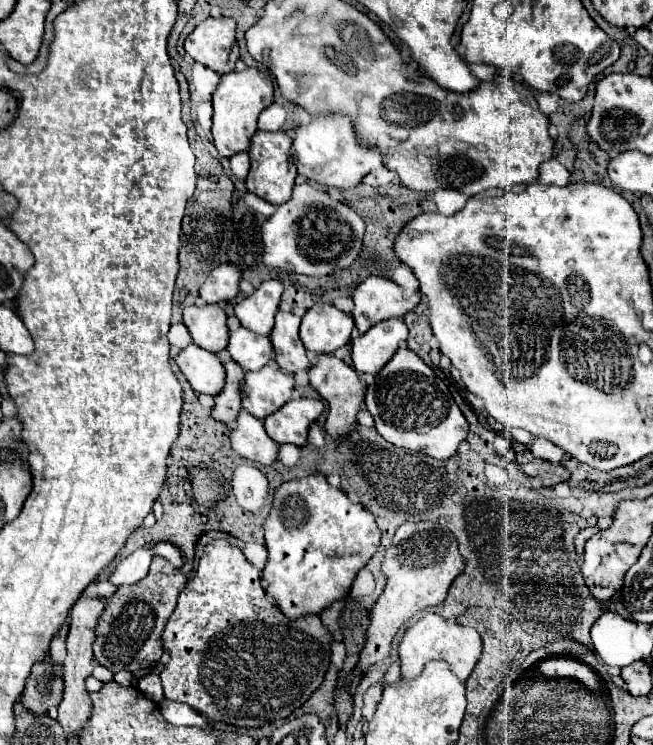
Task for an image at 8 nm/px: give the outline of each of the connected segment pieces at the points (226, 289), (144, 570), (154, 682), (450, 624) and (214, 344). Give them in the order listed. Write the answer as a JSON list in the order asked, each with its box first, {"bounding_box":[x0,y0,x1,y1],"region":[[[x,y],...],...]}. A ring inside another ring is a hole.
[{"bounding_box":[200,263,242,303],"region":[[[222,263],[216,269],[212,269],[206,283],[200,287],[200,297],[206,303],[232,301],[240,293],[240,289],[238,289],[240,279],[242,279],[242,275],[236,265]]]},{"bounding_box":[108,547,154,585],"region":[[[142,547],[142,549],[134,551],[130,557],[122,559],[114,567],[114,571],[112,571],[112,575],[108,579],[114,585],[134,585],[134,583],[138,583],[140,579],[144,579],[148,575],[152,557],[154,557],[152,547]]]},{"bounding_box":[138,671,164,703],"region":[[[152,671],[148,675],[144,675],[140,681],[138,681],[138,689],[148,697],[152,699],[154,703],[160,703],[164,699],[162,695],[162,685],[160,685],[160,677]]]},{"bounding_box":[400,613,482,681],"region":[[[426,613],[402,637],[402,643],[400,643],[402,679],[406,679],[406,681],[416,679],[428,661],[440,659],[440,661],[446,661],[450,665],[452,673],[460,681],[466,681],[470,677],[474,665],[478,663],[480,653],[482,653],[482,639],[480,639],[480,633],[476,629],[462,627],[454,621],[446,621],[436,613]]]},{"bounding_box":[184,305,228,353],"region":[[[192,305],[184,309],[184,325],[194,343],[206,351],[218,353],[228,345],[226,313],[220,305]]]}]

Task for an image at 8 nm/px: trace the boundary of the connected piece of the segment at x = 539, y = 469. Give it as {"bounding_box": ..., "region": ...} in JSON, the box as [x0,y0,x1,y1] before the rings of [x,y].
{"bounding_box":[510,441,570,487],"region":[[[510,441],[510,443],[512,443],[512,447],[514,447],[514,451],[516,451],[516,461],[518,461],[518,465],[522,467],[522,471],[524,471],[526,475],[530,475],[530,477],[540,479],[544,487],[552,487],[552,485],[556,485],[556,483],[560,483],[560,481],[566,481],[566,479],[570,477],[570,473],[568,473],[562,465],[554,467],[554,465],[550,465],[548,461],[536,459],[536,457],[530,453],[528,447],[524,447],[524,445],[516,443],[516,441]]]}

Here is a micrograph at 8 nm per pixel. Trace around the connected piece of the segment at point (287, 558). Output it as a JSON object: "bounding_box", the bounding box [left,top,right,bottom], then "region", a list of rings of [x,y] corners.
{"bounding_box":[262,473,380,619],"region":[[[320,473],[282,483],[276,489],[264,535],[268,549],[268,563],[262,571],[264,587],[288,619],[320,615],[330,603],[344,599],[358,571],[380,545],[374,515],[352,503]]]}

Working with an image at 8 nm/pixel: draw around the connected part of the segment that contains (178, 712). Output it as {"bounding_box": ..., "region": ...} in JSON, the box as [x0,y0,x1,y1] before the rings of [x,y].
{"bounding_box":[160,699,213,727],"region":[[[164,699],[160,703],[160,711],[162,711],[164,719],[168,723],[172,723],[172,725],[198,725],[198,727],[207,727],[213,724],[208,717],[196,713],[186,703],[176,703],[176,701]]]}

